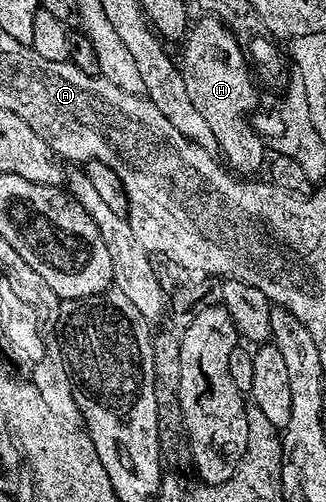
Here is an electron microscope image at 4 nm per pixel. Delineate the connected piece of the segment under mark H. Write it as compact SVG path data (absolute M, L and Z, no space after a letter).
M200 16L187 31L182 45L184 62L181 61L179 67L185 78L187 95L214 132L218 151L224 154L227 169L237 175L254 173L264 162L264 142L248 119L248 113L256 102L256 90L248 75L245 51L244 54L240 51L241 43L219 18Z

